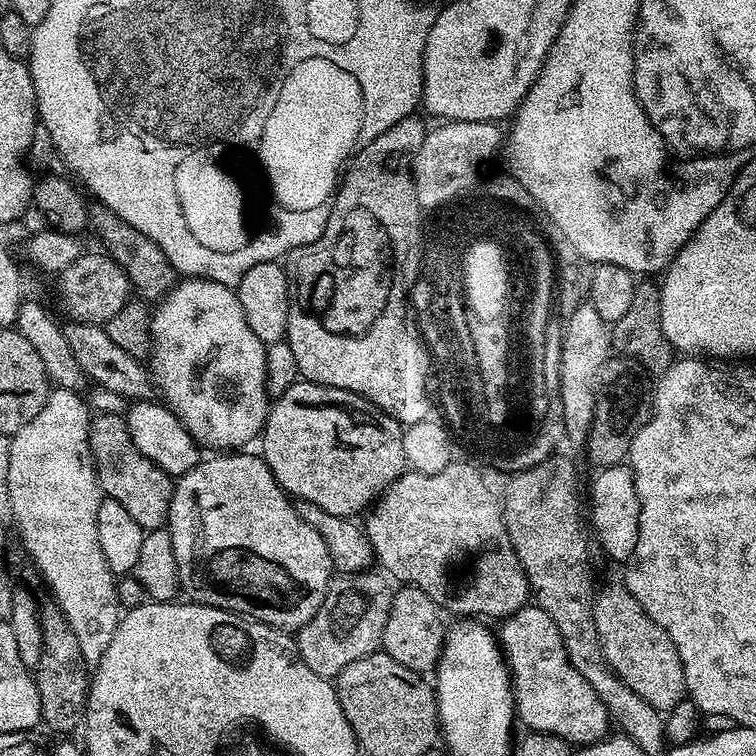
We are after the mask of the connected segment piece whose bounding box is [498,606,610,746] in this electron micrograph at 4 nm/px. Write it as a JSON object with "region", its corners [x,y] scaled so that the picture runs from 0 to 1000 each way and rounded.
{"region":[[[694,802],[679,815],[665,816],[667,825],[659,831],[659,851],[672,876],[672,886],[677,896],[677,914],[680,917],[680,942],[694,959],[694,964],[722,971],[738,971],[738,976],[750,979],[758,987],[783,984],[787,979],[796,979],[807,968],[807,948],[796,923],[786,918],[786,907],[759,886],[754,870],[746,858],[743,839],[738,839],[738,828],[733,828],[733,817],[722,812],[713,802]]]}

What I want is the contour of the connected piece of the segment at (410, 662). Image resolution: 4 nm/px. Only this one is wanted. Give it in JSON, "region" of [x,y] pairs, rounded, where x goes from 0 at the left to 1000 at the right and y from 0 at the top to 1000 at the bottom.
{"region":[[[541,775],[530,776],[520,787],[511,817],[507,861],[513,862],[516,870],[521,870],[521,876],[532,876],[532,881],[542,886],[557,892],[570,890],[582,874],[587,858],[590,824],[587,825],[586,817],[589,819],[582,800],[575,799],[558,780]]]}

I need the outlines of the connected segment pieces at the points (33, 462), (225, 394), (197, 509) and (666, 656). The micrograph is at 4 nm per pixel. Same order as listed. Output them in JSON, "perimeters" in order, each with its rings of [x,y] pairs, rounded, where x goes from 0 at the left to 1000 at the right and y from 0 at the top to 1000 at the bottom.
{"perimeters":[[[[70,512],[61,537],[15,578],[12,590],[12,627],[9,655],[20,667],[19,698],[25,712],[45,733],[52,761],[70,783],[71,798],[85,808],[93,833],[103,843],[112,880],[126,881],[151,844],[151,833],[159,825],[161,803],[153,784],[155,763],[140,749],[135,721],[130,718],[130,669],[135,660],[132,639],[119,595],[119,569],[123,552],[110,522],[104,517]]],[[[243,368],[229,376],[222,390],[205,403],[201,413],[201,464],[198,467],[198,491],[201,505],[208,520],[212,519],[216,533],[238,557],[241,563],[259,581],[259,586],[270,595],[317,595],[321,587],[328,587],[333,581],[345,575],[349,556],[354,550],[357,525],[352,516],[352,468],[351,455],[331,437],[331,426],[325,426],[325,415],[320,415],[317,397],[312,393],[311,385],[300,376],[288,376],[282,370],[261,370],[258,368]]],[[[280,601],[276,606],[266,607],[263,614],[255,616],[246,627],[231,631],[228,647],[228,663],[222,676],[221,700],[225,706],[225,717],[230,717],[233,742],[235,743],[235,759],[238,761],[238,776],[245,784],[250,783],[253,792],[262,799],[276,799],[284,804],[295,804],[303,812],[319,810],[323,815],[335,815],[335,821],[345,825],[356,825],[360,831],[377,833],[396,833],[401,825],[410,823],[415,812],[426,802],[426,796],[434,784],[434,774],[442,761],[439,739],[431,728],[431,717],[426,717],[426,706],[415,701],[415,696],[406,693],[392,677],[390,665],[381,652],[373,648],[373,643],[362,632],[362,627],[354,619],[348,602],[317,603],[323,601]]],[[[816,770],[806,778],[792,779],[787,790],[783,811],[786,812],[786,828],[791,833],[794,853],[799,861],[804,880],[844,923],[854,923],[860,934],[882,939],[894,933],[897,927],[906,925],[905,888],[902,886],[902,870],[897,870],[897,860],[892,849],[849,807],[844,791],[833,786],[833,780],[824,771]]]]}

